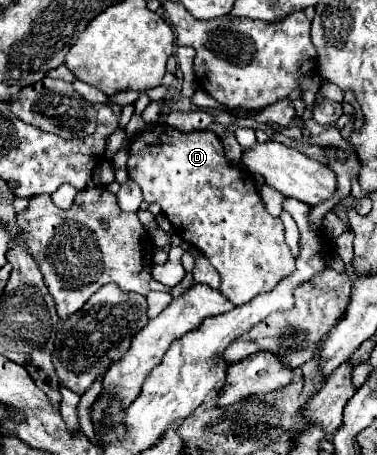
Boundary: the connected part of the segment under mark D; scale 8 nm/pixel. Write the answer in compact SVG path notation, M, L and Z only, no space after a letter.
M153 125L131 137L129 179L133 179L147 203L159 203L175 233L197 247L221 275L221 293L233 305L243 305L263 291L271 291L283 275L295 269L295 257L285 243L279 217L267 213L253 175L225 157L221 139L209 131L179 131Z

